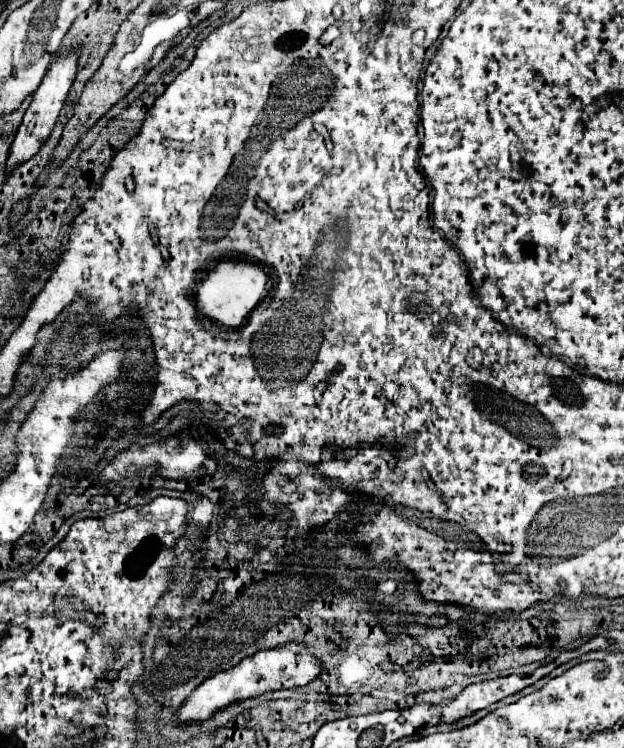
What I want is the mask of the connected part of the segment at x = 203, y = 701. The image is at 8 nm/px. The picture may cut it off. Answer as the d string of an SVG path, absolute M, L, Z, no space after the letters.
M288 641L276 649L264 649L254 653L252 657L242 659L238 665L234 665L228 671L220 671L208 681L204 681L200 687L194 689L188 701L184 701L182 709L176 713L176 719L180 723L190 723L190 721L204 721L212 717L214 711L228 707L232 701L242 701L254 695L260 695L264 691L276 691L276 689L290 689L298 685L306 685L308 681L316 679L324 669L324 663L316 659L314 653L304 643L294 643Z

